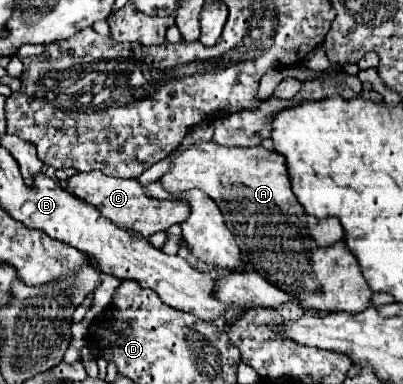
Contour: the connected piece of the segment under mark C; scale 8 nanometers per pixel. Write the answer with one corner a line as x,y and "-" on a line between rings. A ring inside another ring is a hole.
100,170
90,172
76,172
68,178
68,192
76,194
80,200
96,206
102,216
114,222
120,228
136,230
144,238
164,232
174,224
182,224
190,214
190,204
186,200
156,200
144,192
144,186
136,178
112,178
104,176

